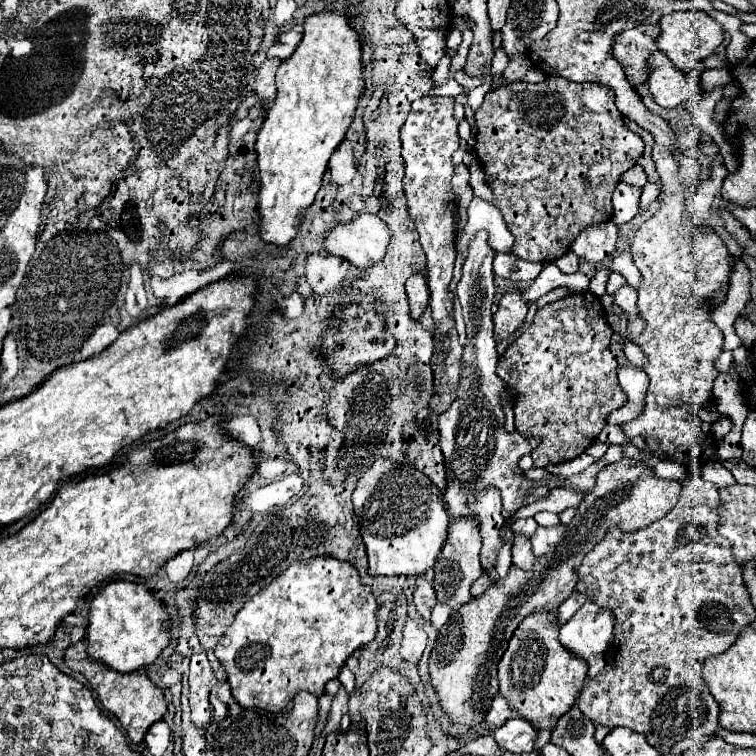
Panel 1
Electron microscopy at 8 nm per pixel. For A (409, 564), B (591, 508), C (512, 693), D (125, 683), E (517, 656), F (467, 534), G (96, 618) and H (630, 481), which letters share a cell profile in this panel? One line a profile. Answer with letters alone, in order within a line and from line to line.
A
B H
C E
D
F
G

